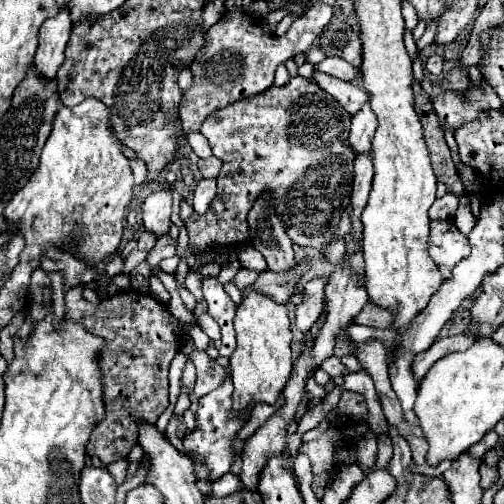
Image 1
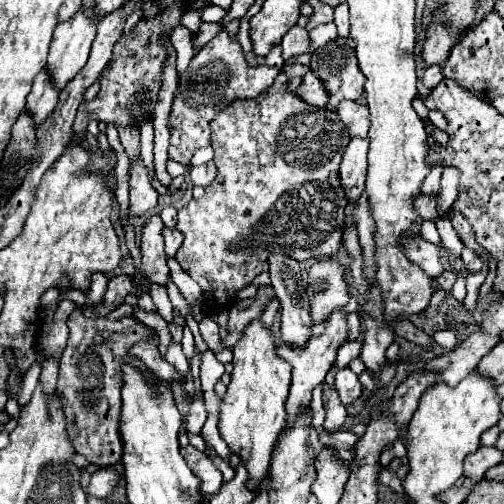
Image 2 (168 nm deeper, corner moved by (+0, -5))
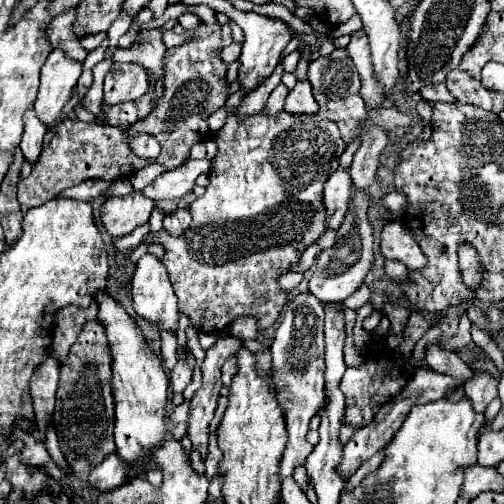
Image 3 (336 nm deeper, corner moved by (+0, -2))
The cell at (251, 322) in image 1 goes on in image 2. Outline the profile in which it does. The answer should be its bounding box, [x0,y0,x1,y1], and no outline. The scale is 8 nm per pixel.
[219,320,291,492]

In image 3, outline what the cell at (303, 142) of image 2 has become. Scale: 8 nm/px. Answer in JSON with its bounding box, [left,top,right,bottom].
[155,109,347,333]

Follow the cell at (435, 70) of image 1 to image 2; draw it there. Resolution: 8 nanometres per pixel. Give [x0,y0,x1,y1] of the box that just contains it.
[423,66,443,90]

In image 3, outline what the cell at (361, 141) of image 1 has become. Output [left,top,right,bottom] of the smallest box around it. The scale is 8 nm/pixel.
[325,167,353,229]

